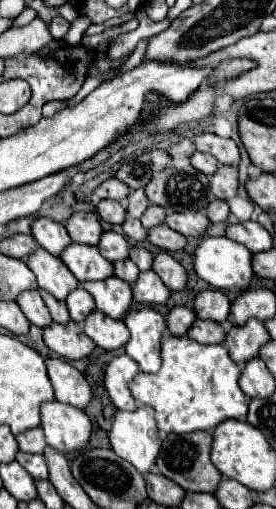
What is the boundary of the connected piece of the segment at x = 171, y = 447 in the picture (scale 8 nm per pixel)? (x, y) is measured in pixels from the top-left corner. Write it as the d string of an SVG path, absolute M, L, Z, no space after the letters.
M195 431L187 435L167 435L163 439L161 455L157 457L157 469L177 485L181 485L187 493L215 493L223 475L211 463L211 439L213 435L207 431Z

